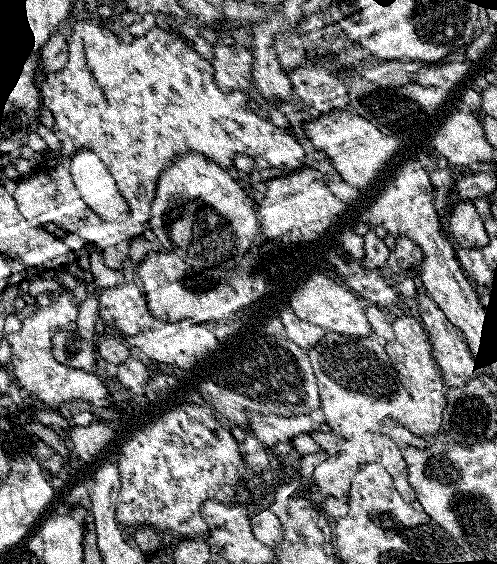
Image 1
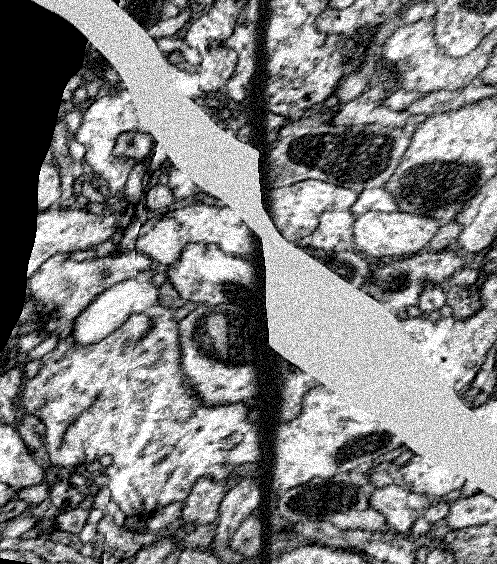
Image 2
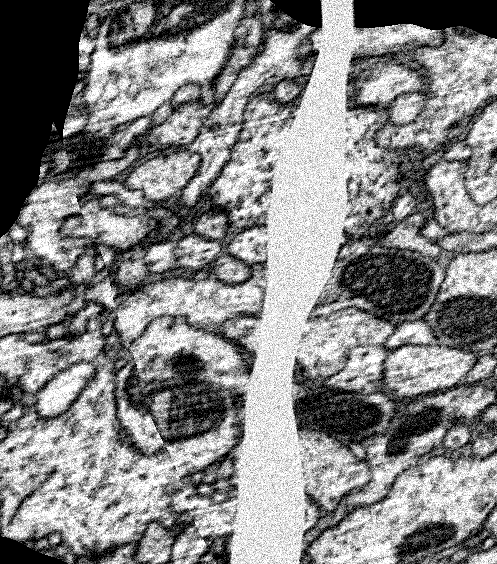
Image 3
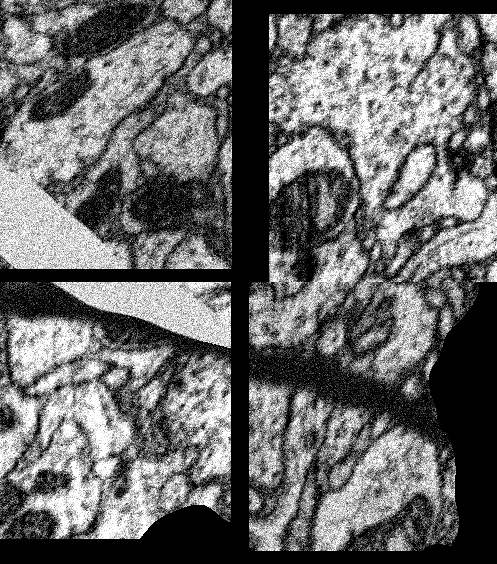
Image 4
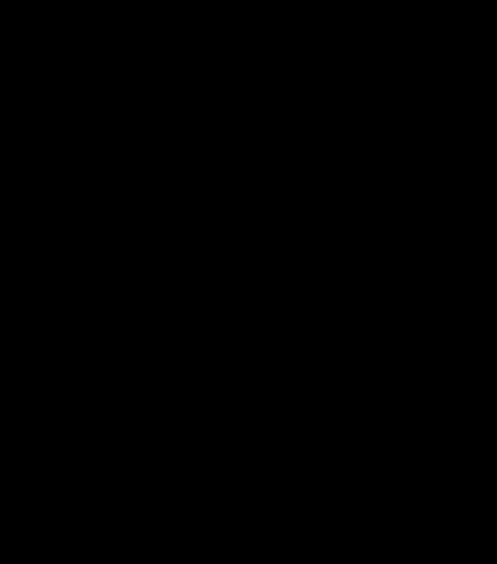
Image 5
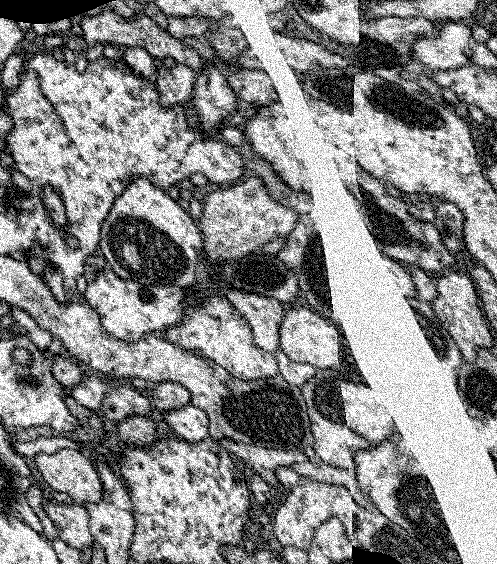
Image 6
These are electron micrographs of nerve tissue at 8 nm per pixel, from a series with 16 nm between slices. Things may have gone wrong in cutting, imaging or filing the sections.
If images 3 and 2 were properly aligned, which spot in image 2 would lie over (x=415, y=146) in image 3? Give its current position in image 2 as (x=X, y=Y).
(x=358, y=28)

